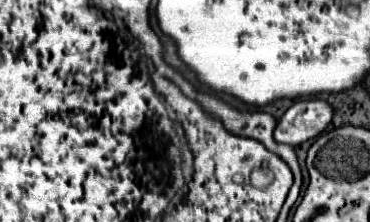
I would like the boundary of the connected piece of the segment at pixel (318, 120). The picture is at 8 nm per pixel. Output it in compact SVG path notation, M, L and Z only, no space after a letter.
M299 100L279 120L273 132L275 142L297 146L319 136L331 122L333 110L325 100Z

